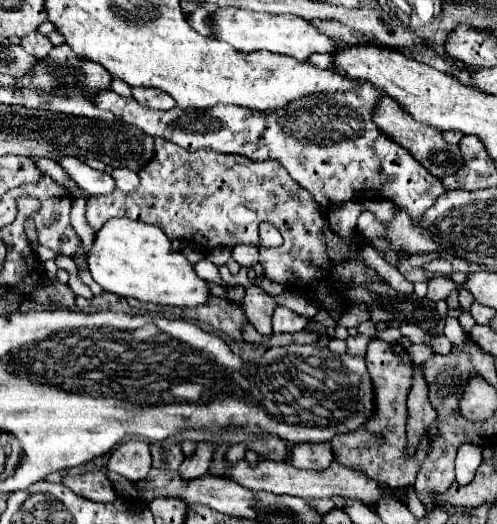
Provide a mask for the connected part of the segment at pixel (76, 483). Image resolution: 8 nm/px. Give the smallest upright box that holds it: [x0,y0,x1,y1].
[62,472,116,502]

